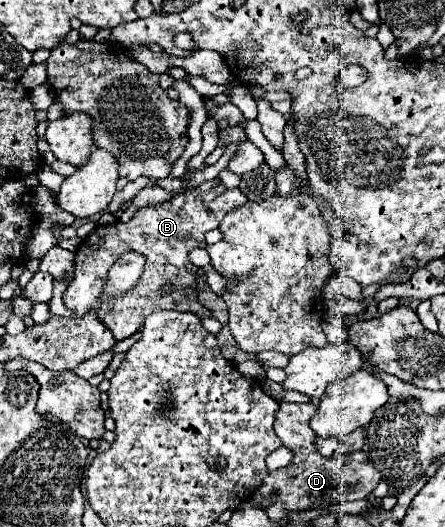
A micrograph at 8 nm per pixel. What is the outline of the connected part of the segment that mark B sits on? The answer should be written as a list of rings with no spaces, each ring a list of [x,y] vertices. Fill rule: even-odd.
[[[212,179],[192,191],[174,195],[170,201],[158,207],[138,209],[128,223],[122,223],[118,219],[110,225],[96,227],[76,249],[76,277],[64,293],[64,305],[72,309],[78,317],[94,311],[98,319],[114,333],[116,341],[132,337],[136,331],[142,329],[144,319],[160,309],[190,311],[200,319],[210,317],[210,309],[206,309],[198,301],[198,267],[190,263],[188,253],[204,241],[204,235],[210,229],[220,227],[228,211],[242,207],[246,201],[246,195],[238,187],[226,189],[220,179]],[[130,251],[146,257],[144,273],[130,291],[124,291],[118,297],[104,297],[103,284],[110,267],[120,255]],[[164,285],[172,285],[172,291],[162,293]]]

